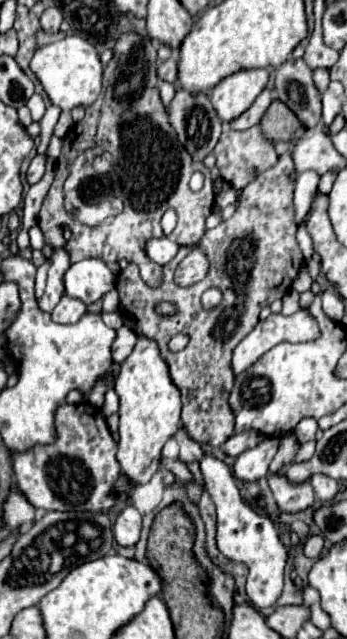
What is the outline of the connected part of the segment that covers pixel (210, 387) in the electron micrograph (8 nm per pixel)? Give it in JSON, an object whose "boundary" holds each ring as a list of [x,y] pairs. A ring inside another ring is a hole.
{"boundary":[[[284,152],[276,166],[262,172],[240,192],[234,216],[202,236],[198,246],[210,256],[210,272],[204,280],[186,288],[174,282],[174,270],[190,248],[180,248],[176,260],[162,266],[164,278],[158,288],[144,284],[136,264],[124,268],[116,280],[122,312],[138,322],[138,330],[146,334],[146,338],[158,342],[162,358],[170,366],[170,376],[182,392],[182,426],[186,434],[200,444],[222,446],[230,434],[234,434],[234,414],[228,406],[228,396],[234,386],[234,374],[230,370],[232,350],[256,326],[262,306],[286,294],[304,264],[296,242],[298,226],[294,222],[294,182],[290,180],[290,172],[294,172],[294,162],[290,152]],[[212,286],[222,290],[222,302],[206,310],[200,296]],[[162,300],[174,302],[178,312],[170,318],[160,316],[154,306]],[[178,332],[188,334],[190,342],[184,350],[170,352],[168,342]]]}

